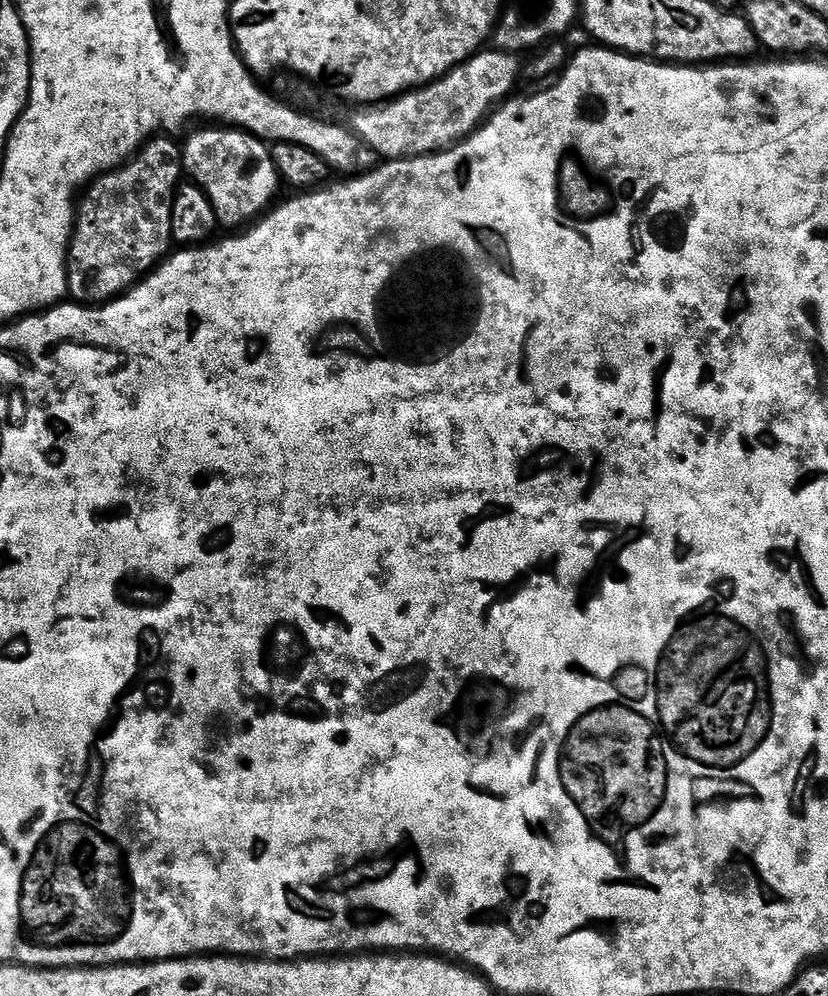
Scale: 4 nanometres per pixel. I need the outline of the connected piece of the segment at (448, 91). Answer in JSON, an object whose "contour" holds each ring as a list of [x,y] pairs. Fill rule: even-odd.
{"contour":[[[499,50],[488,51],[477,52],[458,67],[451,68],[440,79],[433,80],[422,88],[413,88],[410,92],[378,104],[357,107],[353,111],[356,113],[352,120],[350,119],[352,131],[358,133],[376,151],[377,157],[385,161],[406,160],[409,156],[430,156],[459,144],[488,119],[497,105],[513,95],[512,87],[515,86],[516,79],[521,79],[522,76],[522,60],[519,55]]]}

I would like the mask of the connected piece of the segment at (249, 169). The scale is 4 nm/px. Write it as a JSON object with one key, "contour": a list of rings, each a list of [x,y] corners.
{"contour":[[[235,126],[204,127],[208,128],[198,129],[188,141],[183,141],[182,168],[187,179],[210,198],[217,225],[236,230],[263,217],[277,203],[282,181],[274,166],[272,149],[265,141]]]}

